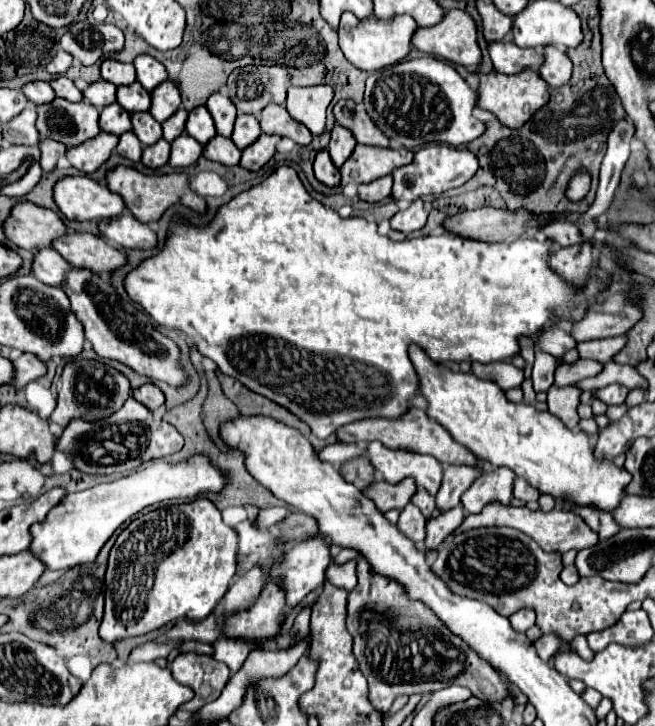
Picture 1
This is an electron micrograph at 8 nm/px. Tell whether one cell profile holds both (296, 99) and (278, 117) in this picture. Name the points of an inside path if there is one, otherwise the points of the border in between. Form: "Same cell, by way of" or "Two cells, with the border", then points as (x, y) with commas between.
Two cells, with the border (284, 105), (289, 115), (299, 121), (299, 123), (306, 125), (313, 136)

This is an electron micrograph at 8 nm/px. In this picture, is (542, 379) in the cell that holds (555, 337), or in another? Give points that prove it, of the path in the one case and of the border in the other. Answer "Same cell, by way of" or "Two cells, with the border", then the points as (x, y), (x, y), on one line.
Two cells, with the border (536, 349), (544, 351), (545, 353), (550, 353), (552, 355), (552, 358), (555, 358), (556, 364), (558, 366)

